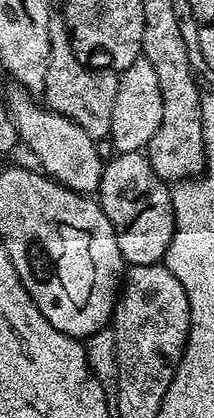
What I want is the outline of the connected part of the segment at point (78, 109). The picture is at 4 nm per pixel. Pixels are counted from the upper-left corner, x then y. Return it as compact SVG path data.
M51 16L48 27L50 50L46 74L42 80L46 89L45 108L59 113L72 123L76 123L94 142L109 138L112 127L112 107L116 107L116 91L118 90L118 73L113 68L85 69L78 61L66 61L66 48L72 45L72 38L61 16Z

